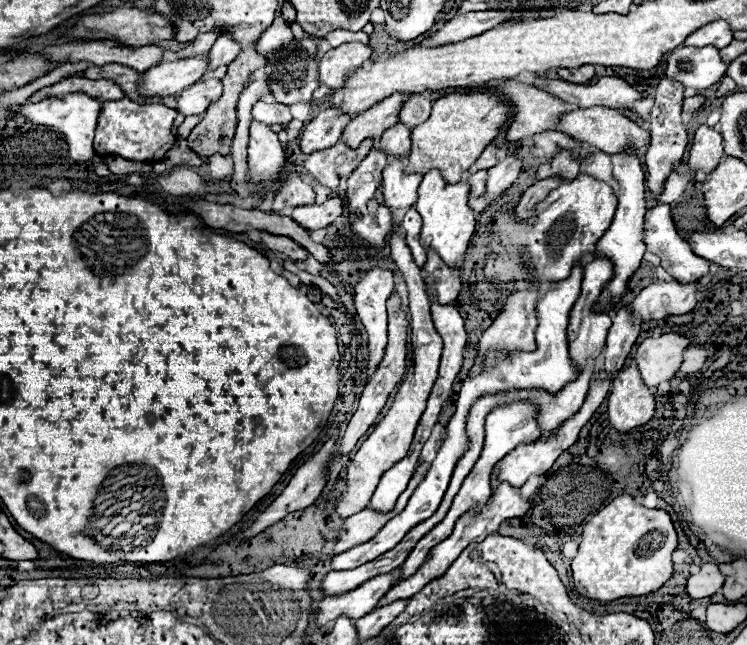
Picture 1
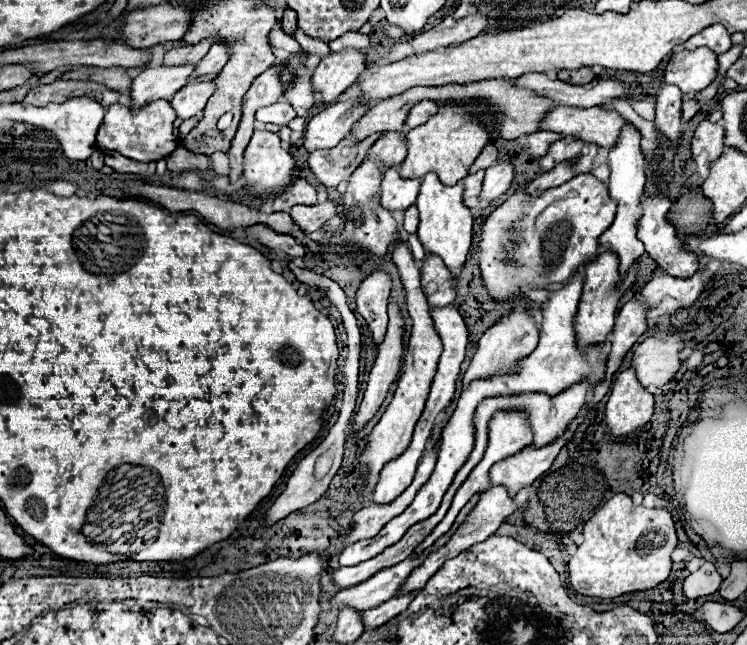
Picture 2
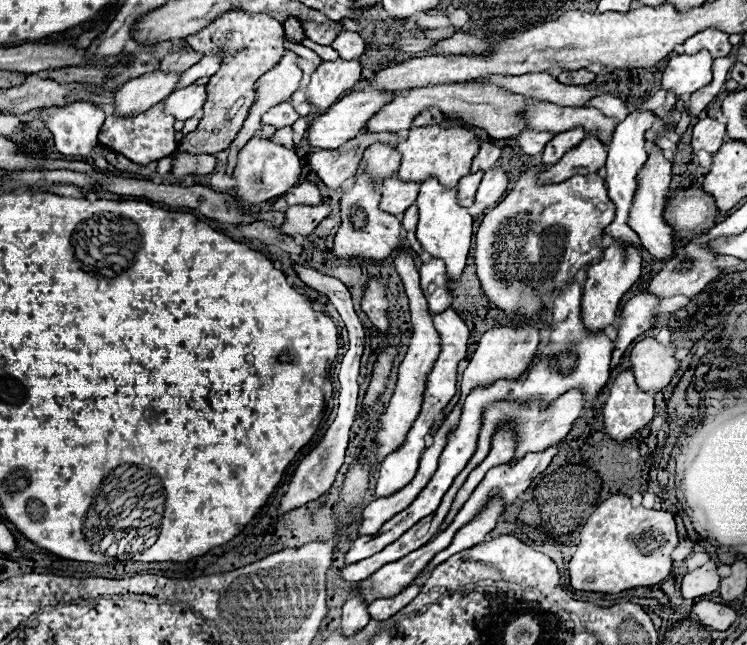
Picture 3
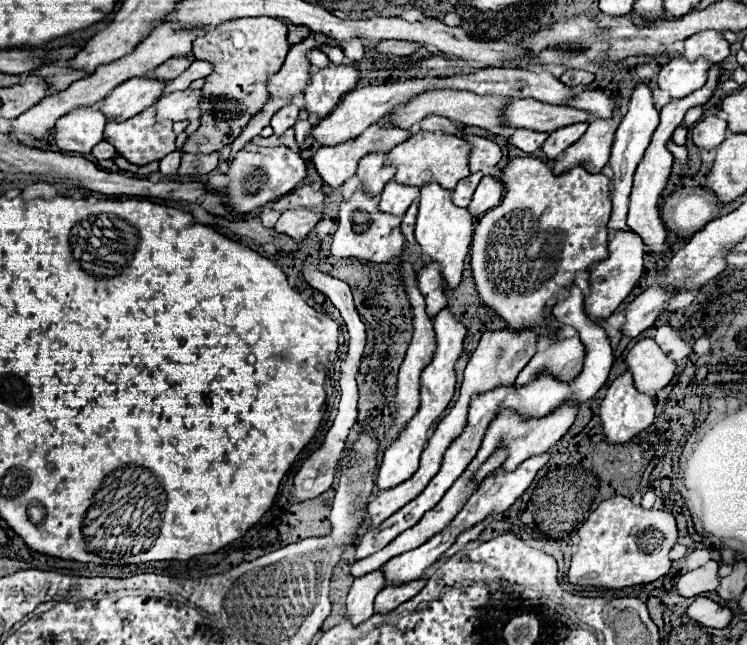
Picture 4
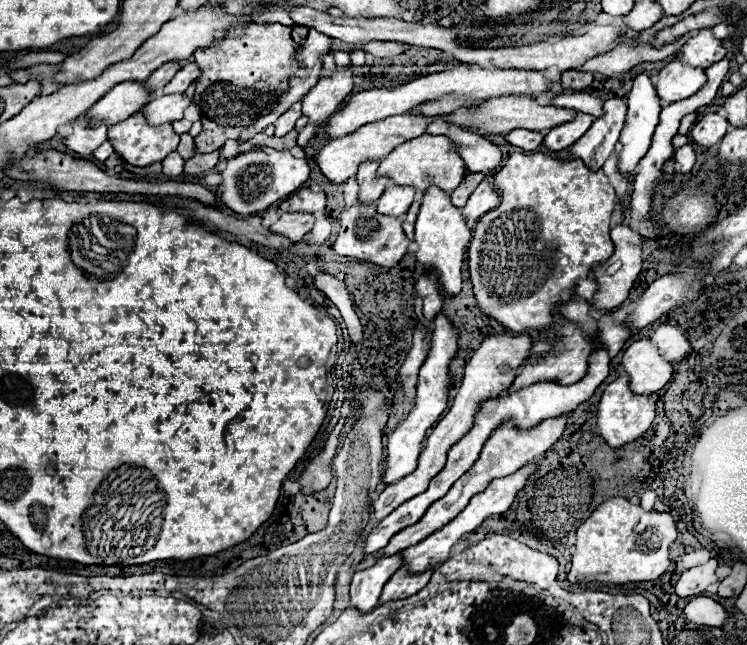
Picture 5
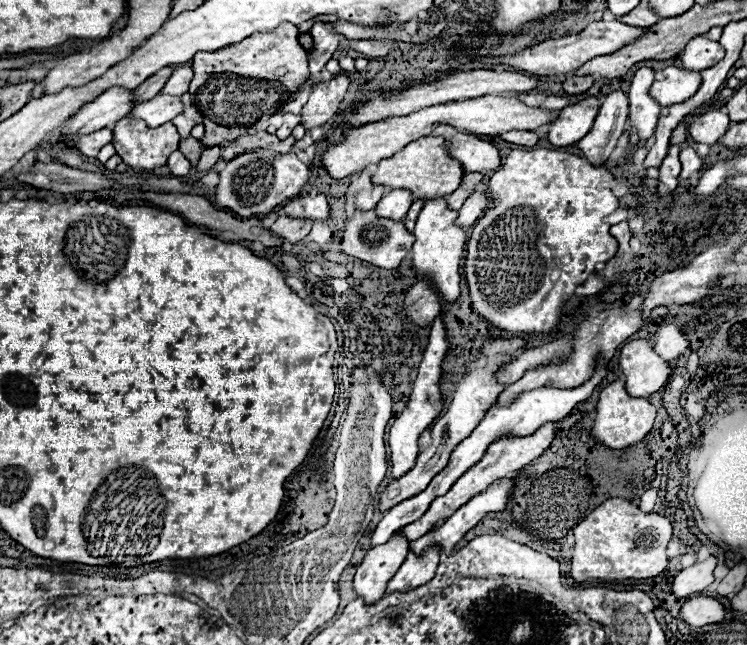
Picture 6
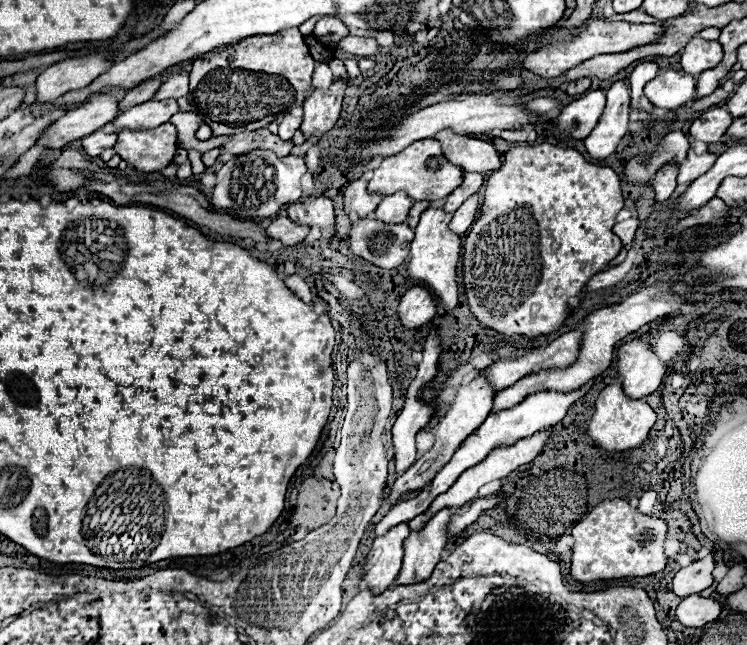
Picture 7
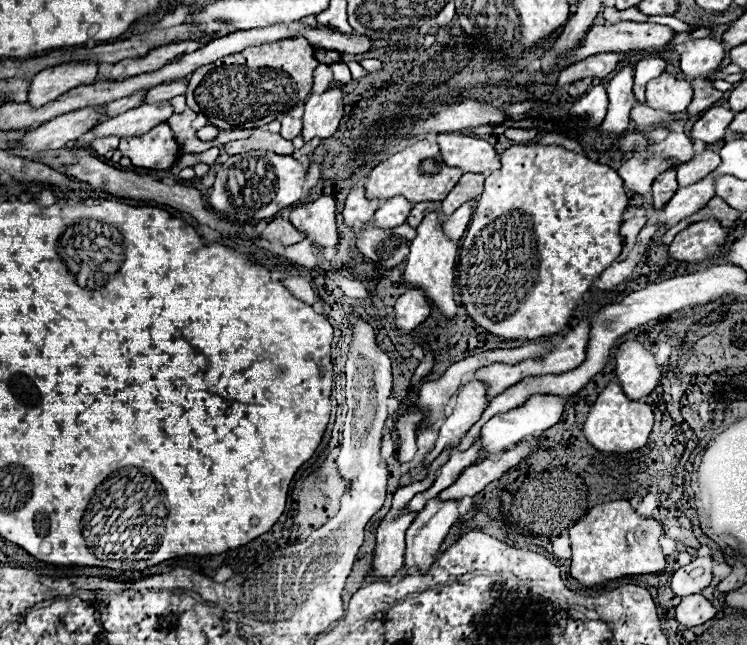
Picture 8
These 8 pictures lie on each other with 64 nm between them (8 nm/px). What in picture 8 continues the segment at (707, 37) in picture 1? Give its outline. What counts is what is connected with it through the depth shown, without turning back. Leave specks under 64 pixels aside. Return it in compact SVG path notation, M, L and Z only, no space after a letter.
M714 38L688 40L682 46L680 68L688 78L700 78L708 72L718 70L724 58L724 46Z

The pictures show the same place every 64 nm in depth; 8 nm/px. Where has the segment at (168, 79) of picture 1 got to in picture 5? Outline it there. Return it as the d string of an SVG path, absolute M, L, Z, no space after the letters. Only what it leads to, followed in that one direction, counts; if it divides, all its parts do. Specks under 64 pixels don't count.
M122 82L104 94L88 112L86 118L92 122L104 122L108 126L126 120L140 112L150 98L150 88L144 82Z

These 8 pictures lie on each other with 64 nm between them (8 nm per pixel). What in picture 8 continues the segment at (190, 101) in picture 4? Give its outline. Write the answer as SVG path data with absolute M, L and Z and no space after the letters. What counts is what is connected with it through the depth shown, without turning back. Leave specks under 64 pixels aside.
M170 100L156 102L156 104L142 104L132 108L116 118L108 118L102 124L92 128L96 136L128 136L128 134L144 134L152 130L156 124L166 122L174 114Z

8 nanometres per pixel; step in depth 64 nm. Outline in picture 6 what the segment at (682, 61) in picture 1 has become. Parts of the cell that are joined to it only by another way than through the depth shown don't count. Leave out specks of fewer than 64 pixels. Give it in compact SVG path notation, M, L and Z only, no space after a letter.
M666 66L662 72L656 74L656 80L650 88L652 98L658 100L662 108L680 104L694 96L702 84L700 72L692 72L678 66Z

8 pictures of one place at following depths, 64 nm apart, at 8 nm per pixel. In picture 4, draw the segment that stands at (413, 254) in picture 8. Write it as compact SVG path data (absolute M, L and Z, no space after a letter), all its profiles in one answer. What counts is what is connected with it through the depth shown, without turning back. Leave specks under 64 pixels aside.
M430 182L420 188L420 206L418 206L418 220L416 220L416 242L420 244L422 252L428 254L434 262L442 266L444 282L450 288L456 288L462 278L464 260L472 242L472 216L466 208L460 208L452 202L452 190L444 190L440 184Z

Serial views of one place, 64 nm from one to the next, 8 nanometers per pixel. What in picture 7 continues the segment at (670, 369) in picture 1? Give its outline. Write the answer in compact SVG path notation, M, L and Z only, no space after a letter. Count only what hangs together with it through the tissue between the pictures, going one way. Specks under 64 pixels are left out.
M640 340L626 342L618 348L618 374L624 392L630 398L644 398L652 394L664 380L668 366Z

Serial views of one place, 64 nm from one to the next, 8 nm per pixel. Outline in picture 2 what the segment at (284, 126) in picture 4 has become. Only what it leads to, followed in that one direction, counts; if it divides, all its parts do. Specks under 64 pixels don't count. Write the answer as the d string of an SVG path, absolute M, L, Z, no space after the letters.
M274 102L270 106L262 106L256 110L256 120L264 124L286 126L292 118L296 118L296 112L288 102Z

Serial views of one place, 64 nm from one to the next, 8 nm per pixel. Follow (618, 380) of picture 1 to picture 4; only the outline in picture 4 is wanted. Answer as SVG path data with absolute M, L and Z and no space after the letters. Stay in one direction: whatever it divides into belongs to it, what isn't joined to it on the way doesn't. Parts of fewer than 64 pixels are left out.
M624 372L608 388L606 398L600 404L600 420L602 420L602 428L604 428L606 438L612 444L624 444L652 424L652 420L654 420L654 400L652 400L652 396L638 392L634 388L632 374Z

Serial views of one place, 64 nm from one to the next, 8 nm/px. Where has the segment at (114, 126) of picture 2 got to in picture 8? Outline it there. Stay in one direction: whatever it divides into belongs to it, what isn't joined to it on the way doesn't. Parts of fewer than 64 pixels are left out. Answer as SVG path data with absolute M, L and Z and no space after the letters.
M164 122L142 136L122 136L118 150L138 168L168 170L174 166L180 148L172 128Z

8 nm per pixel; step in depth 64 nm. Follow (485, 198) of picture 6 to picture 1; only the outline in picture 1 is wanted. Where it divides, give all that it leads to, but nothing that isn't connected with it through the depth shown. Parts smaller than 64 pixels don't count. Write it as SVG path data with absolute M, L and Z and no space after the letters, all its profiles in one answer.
M506 156L504 160L500 160L496 166L488 168L488 184L486 184L486 196L490 200L494 200L496 196L500 196L504 190L508 190L518 174L522 170L522 162L516 156Z

